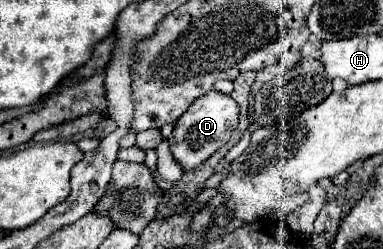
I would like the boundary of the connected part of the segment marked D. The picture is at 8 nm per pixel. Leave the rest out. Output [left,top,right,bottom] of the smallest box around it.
[168,90,240,172]

